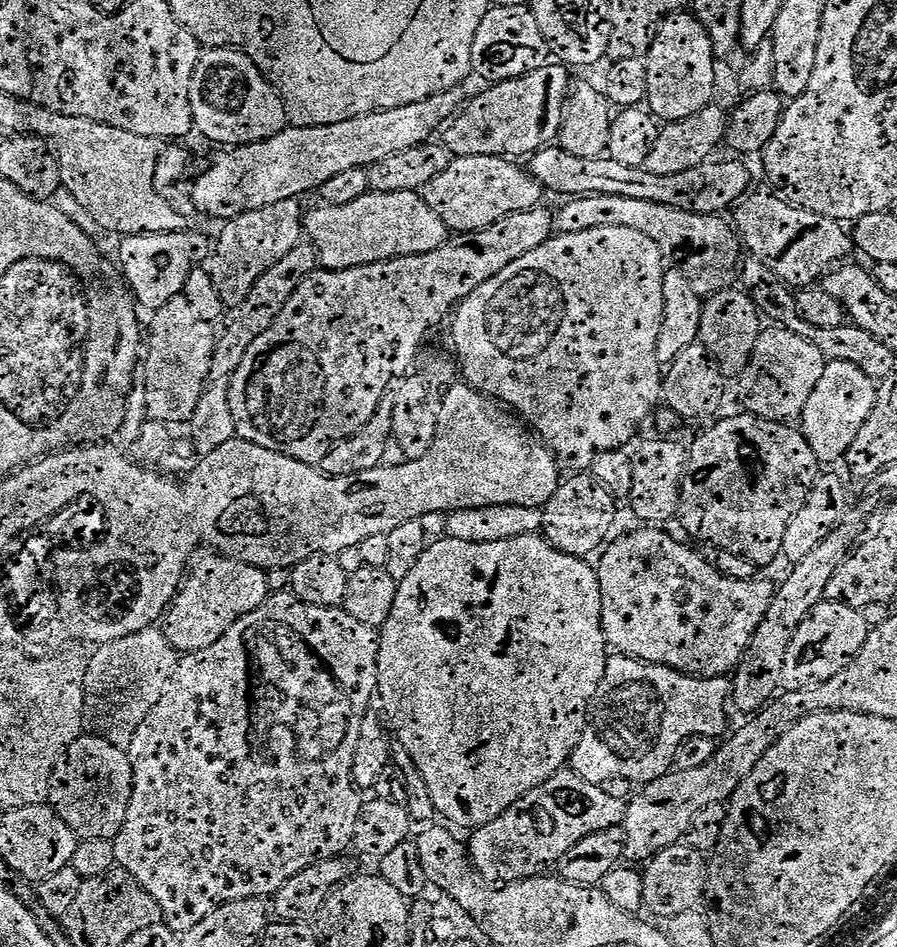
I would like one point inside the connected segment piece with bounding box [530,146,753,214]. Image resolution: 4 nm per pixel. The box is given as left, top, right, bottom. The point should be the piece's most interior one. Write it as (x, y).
(711, 187)

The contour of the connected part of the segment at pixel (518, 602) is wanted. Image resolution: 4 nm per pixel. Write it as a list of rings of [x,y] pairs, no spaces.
[[[543,535],[512,538],[513,536],[488,543],[441,538],[437,544],[429,543],[415,557],[404,580],[402,576],[397,583],[396,597],[386,612],[388,621],[385,622],[384,629],[381,627],[378,632],[380,649],[376,690],[379,703],[380,700],[384,703],[384,712],[396,731],[395,739],[410,750],[411,757],[417,763],[418,770],[429,787],[433,809],[437,813],[440,811],[449,820],[445,821],[457,829],[475,830],[484,827],[492,814],[488,812],[496,808],[496,800],[520,796],[523,792],[538,787],[543,780],[551,781],[552,775],[567,765],[564,763],[567,762],[572,747],[577,747],[581,733],[580,716],[589,715],[594,704],[592,699],[595,698],[596,691],[601,691],[606,668],[609,666],[608,641],[602,630],[602,590],[600,579],[596,577],[596,568],[588,565],[587,559],[559,552]]]

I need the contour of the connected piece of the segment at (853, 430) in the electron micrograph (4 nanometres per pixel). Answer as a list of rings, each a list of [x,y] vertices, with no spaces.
[[[830,360],[825,363],[822,378],[818,378],[818,386],[814,386],[814,394],[810,394],[802,417],[804,437],[817,460],[843,461],[847,457],[848,448],[854,438],[858,438],[858,430],[862,430],[866,418],[874,410],[878,395],[876,386],[875,379],[848,361]]]

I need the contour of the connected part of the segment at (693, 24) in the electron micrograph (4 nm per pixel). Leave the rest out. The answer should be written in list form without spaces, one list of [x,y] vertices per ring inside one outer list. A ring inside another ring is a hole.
[[[681,10],[664,18],[652,48],[646,55],[648,66],[646,100],[647,103],[652,103],[651,111],[657,117],[668,116],[664,118],[669,121],[685,120],[687,116],[692,116],[692,110],[698,113],[709,107],[711,100],[708,99],[713,98],[714,92],[711,87],[704,88],[704,80],[712,82],[715,78],[718,61],[716,61],[717,53],[713,48],[714,45],[708,39],[704,24],[691,11]],[[668,48],[672,51],[669,60]]]

